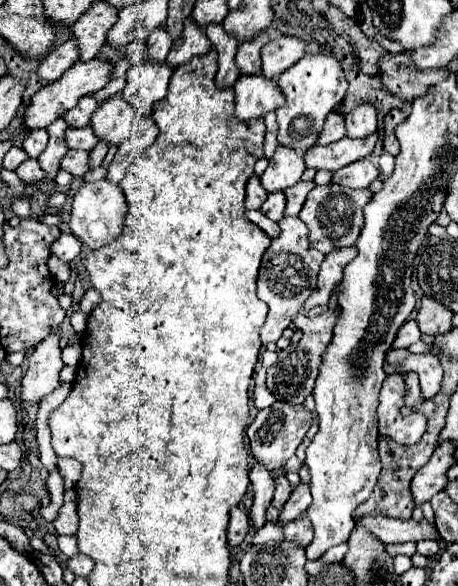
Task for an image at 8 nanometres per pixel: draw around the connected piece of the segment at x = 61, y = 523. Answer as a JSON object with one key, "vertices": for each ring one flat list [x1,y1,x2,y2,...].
{"vertices":[[74,489,64,491,64,505,60,509,58,519,54,521,54,527,56,527,58,535,76,535,76,531,78,531,76,507,78,507,78,499,76,499]]}

